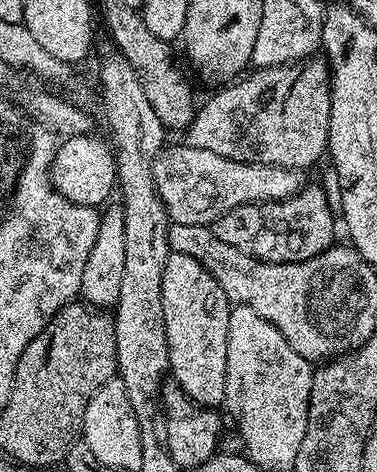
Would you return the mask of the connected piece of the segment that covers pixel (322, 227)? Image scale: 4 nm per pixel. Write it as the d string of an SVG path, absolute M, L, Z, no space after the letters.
M304 186L297 194L284 200L246 204L243 208L226 212L215 219L213 230L221 242L229 242L229 246L237 246L237 250L256 256L258 260L288 264L313 258L330 247L336 239L335 224L337 228L332 201L331 204L327 201L321 189Z

